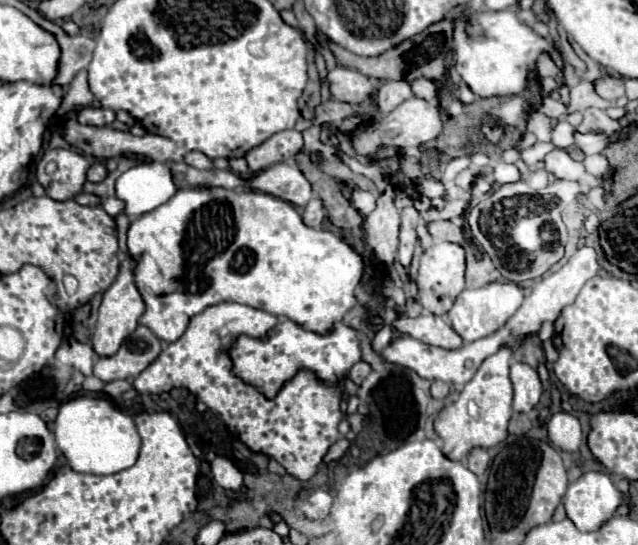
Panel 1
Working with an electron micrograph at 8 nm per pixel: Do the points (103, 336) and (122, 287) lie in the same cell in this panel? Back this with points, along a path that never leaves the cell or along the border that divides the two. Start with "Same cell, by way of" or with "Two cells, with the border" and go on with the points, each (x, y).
Same cell, by way of (107, 301)

